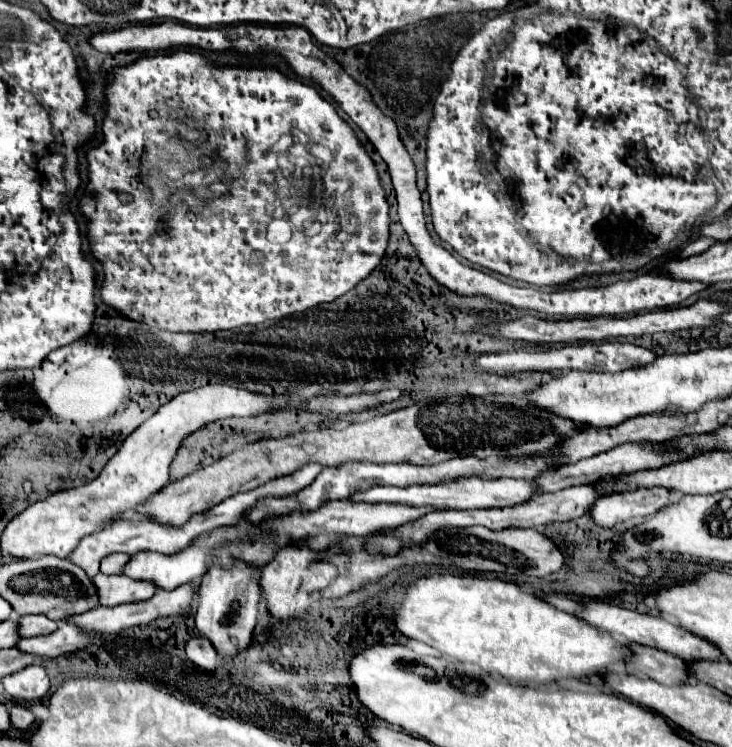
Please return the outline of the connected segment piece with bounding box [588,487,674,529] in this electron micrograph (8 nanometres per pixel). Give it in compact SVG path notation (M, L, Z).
M638 489L634 493L620 493L610 497L598 497L590 507L588 517L598 527L616 527L630 519L646 519L652 517L658 509L668 505L674 497L668 489Z

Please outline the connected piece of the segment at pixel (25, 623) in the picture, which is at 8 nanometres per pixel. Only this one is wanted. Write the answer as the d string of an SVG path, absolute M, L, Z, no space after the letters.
M24 615L18 617L18 633L22 637L38 637L38 635L46 635L46 633L54 633L58 629L56 621L50 621L42 615Z

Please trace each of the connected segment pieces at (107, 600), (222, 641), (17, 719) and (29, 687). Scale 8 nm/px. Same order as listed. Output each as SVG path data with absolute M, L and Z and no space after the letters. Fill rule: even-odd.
M98 573L94 577L94 585L98 587L100 603L104 607L114 607L120 603L150 599L156 591L154 581L134 581L132 577L104 575L104 573Z
M236 565L234 569L212 567L202 577L198 595L200 595L200 605L196 611L196 627L200 635L210 639L216 653L224 659L234 659L236 653L246 651L252 643L252 631L256 625L256 613L260 605L258 571L246 565Z
M10 705L8 707L10 711L10 719L12 719L12 727L18 729L18 731L28 731L34 723L34 715L28 707L24 705Z
M40 663L30 665L10 677L2 679L6 695L14 701L40 701L46 697L48 689L50 689L50 681L48 675L44 671L44 667Z

